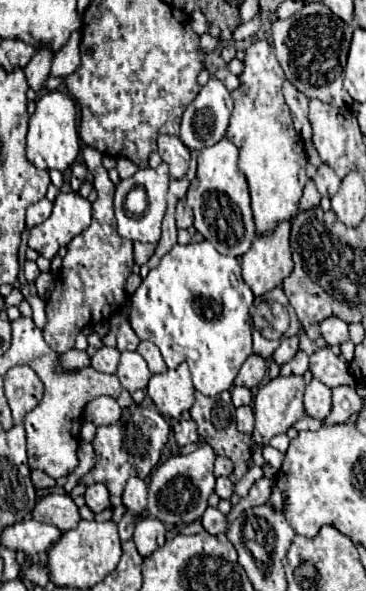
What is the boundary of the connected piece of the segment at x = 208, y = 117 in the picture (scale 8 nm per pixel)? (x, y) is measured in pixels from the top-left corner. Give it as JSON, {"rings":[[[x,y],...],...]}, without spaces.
{"rings":[[[215,77],[201,87],[195,101],[185,109],[181,119],[179,139],[189,149],[203,149],[215,145],[225,137],[233,99],[229,89]]]}

